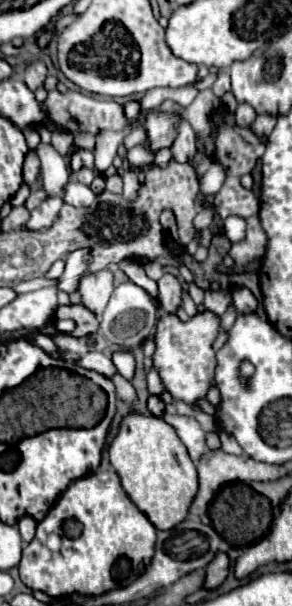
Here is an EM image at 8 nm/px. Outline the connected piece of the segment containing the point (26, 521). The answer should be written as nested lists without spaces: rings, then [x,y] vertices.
[[[22,516],[18,520],[18,530],[22,534],[22,540],[30,542],[34,538],[34,532],[36,532],[36,520],[32,516]]]

